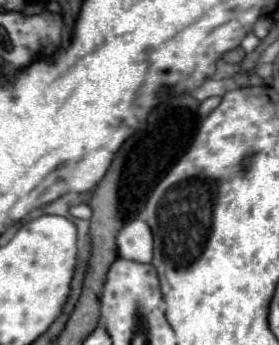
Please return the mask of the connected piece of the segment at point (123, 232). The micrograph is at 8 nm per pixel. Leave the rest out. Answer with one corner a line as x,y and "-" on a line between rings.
132,219
128,221
116,235
116,245
118,245
118,255
132,259
132,261
142,261
150,263
152,261
152,231
146,221
142,219

